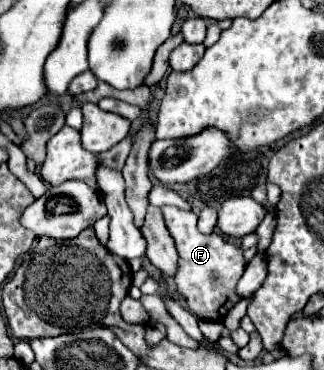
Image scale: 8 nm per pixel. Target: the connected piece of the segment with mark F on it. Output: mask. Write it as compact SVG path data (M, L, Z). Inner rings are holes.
M162 207L162 213L168 231L176 241L176 249L180 257L178 269L174 273L178 293L184 295L190 311L198 319L222 321L228 315L228 311L240 301L240 297L236 295L236 283L246 269L246 261L242 255L244 251L234 243L228 243L220 233L210 233L210 235L200 233L196 227L196 215L192 211ZM214 275L218 275L218 279L214 279Z

